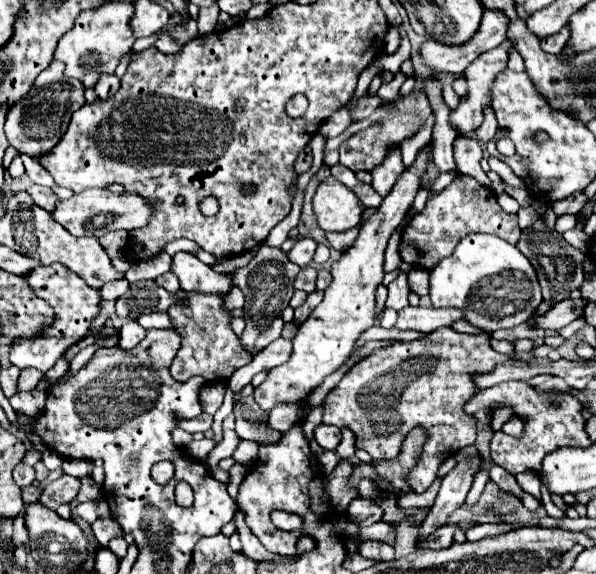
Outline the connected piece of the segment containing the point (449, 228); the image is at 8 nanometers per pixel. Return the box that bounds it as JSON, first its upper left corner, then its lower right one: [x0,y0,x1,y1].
[398,174,522,270]

